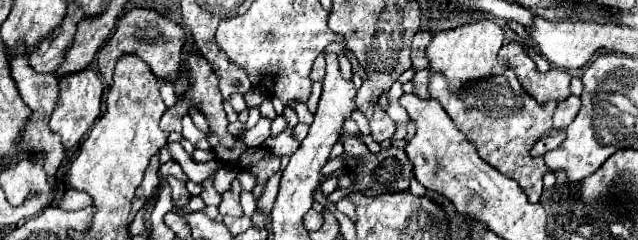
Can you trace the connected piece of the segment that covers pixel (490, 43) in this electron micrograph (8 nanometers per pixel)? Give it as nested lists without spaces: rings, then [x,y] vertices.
[[[480,20],[476,24],[468,24],[456,30],[438,32],[428,46],[428,70],[430,74],[442,72],[448,80],[448,90],[460,98],[462,90],[468,88],[472,82],[498,76],[506,72],[506,66],[498,62],[498,50],[502,48],[504,32],[492,20]]]

